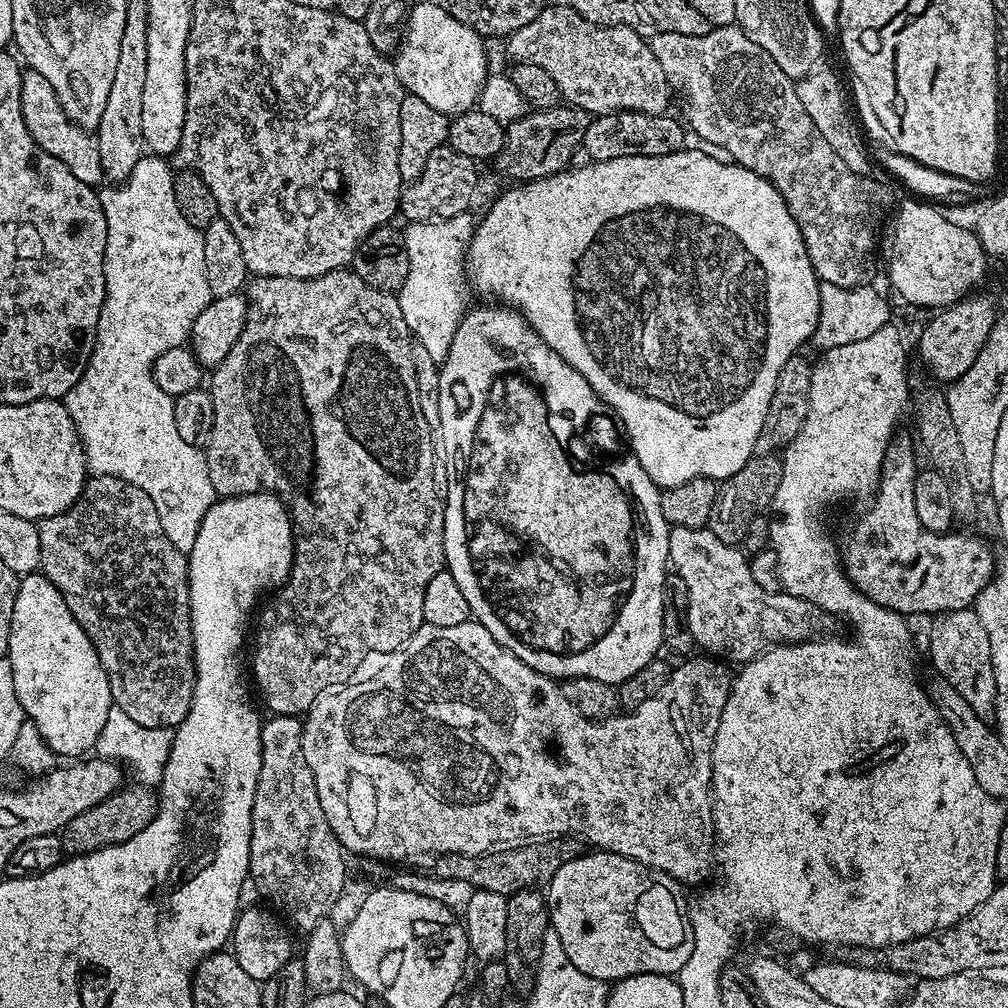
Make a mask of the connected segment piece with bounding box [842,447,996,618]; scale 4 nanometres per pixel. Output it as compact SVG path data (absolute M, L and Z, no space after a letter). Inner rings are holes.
M893 447L890 455L884 459L884 468L880 472L880 486L874 493L874 499L871 501L872 508L868 508L856 520L856 525L852 528L852 533L848 536L848 541L842 544L842 563L844 571L847 572L849 580L855 588L862 594L866 594L868 600L872 600L878 606L888 608L892 612L899 612L905 618L913 618L919 612L928 612L927 614L939 614L949 612L950 610L962 610L963 608L972 608L975 605L978 594L992 580L992 574L996 570L996 556L988 544L983 544L976 536L963 536L957 530L949 530L945 533L931 532L918 522L918 510L914 510L914 478L918 471L917 465L904 464L904 452L900 448Z

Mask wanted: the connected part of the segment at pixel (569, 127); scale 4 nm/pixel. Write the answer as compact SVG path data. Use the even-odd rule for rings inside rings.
M575 106L529 111L527 116L507 125L504 145L494 159L494 166L502 175L509 176L512 182L541 180L565 171L573 163L572 155L581 151L589 123L589 113Z

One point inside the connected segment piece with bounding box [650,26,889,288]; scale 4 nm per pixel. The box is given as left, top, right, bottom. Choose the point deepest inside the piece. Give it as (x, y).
(739, 98)

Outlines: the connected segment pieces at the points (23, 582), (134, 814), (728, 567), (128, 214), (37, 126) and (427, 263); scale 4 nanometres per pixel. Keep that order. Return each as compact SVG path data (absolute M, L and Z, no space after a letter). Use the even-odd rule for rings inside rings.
M39 570L19 577L6 659L14 670L14 694L18 694L18 702L25 717L31 723L32 720L36 723L34 731L42 741L43 747L49 753L57 752L60 756L68 756L64 758L80 758L91 753L113 704L110 682L86 630L82 630L74 614L70 614L66 598L62 598L54 582L46 579L44 573Z
M133 786L121 787L110 798L98 802L98 806L90 806L90 810L82 810L78 818L70 818L70 822L59 833L65 853L69 857L85 856L94 850L102 850L111 844L121 844L134 834L142 834L150 822L154 822L156 812L160 809L160 800L151 787Z
M707 526L672 528L668 533L668 559L671 571L682 578L682 582L686 582L688 629L695 647L721 661L747 662L778 644L801 644L803 640L818 640L831 633L828 631L832 628L832 616L827 607L792 596L783 590L767 592L756 581L756 576L748 565L749 557L737 545L722 542L722 538L718 538L718 534L714 534Z
M145 154L141 156L138 166L134 166L134 170L130 170L126 179L115 186L108 186L112 188L101 187L99 189L100 205L106 214L106 226L108 227L106 230L106 254L104 255L106 294L104 295L102 314L98 318L96 345L92 351L90 362L86 366L82 378L78 378L78 382L68 391L67 396L63 397L62 403L68 408L70 418L76 427L76 434L80 438L80 445L84 447L87 471L97 476L113 476L141 488L154 502L164 527L164 533L172 539L173 544L180 546L183 545L183 540L184 543L190 542L196 537L196 531L206 510L210 510L210 506L216 503L218 497L210 482L207 455L201 449L190 446L190 442L185 442L178 435L178 426L174 426L174 399L166 394L166 390L162 390L158 386L158 382L154 382L152 367L166 350L179 348L189 343L194 318L198 318L198 314L202 314L202 310L206 310L206 306L214 297L210 290L210 282L206 278L204 233L201 229L190 226L190 222L186 222L186 218L182 218L182 210L178 210L178 202L174 198L174 182L172 181L174 168L171 163L169 163L170 165L168 163L169 161L165 157Z
M28 70L21 75L20 109L26 130L30 130L30 138L34 138L34 142L38 142L38 146L46 150L46 154L58 158L58 162L62 162L66 170L70 170L70 174L78 178L78 182L96 186L105 179L102 154L98 154L95 135L89 129L80 128L64 113L58 102L58 94L54 94L54 86L50 86L50 82L42 78L42 74Z
M463 212L445 220L412 222L403 229L408 273L398 293L402 318L406 318L415 343L426 346L426 354L438 365L450 354L450 342L454 342L454 334L466 311L466 257L474 231L474 220L470 217L468 212Z

